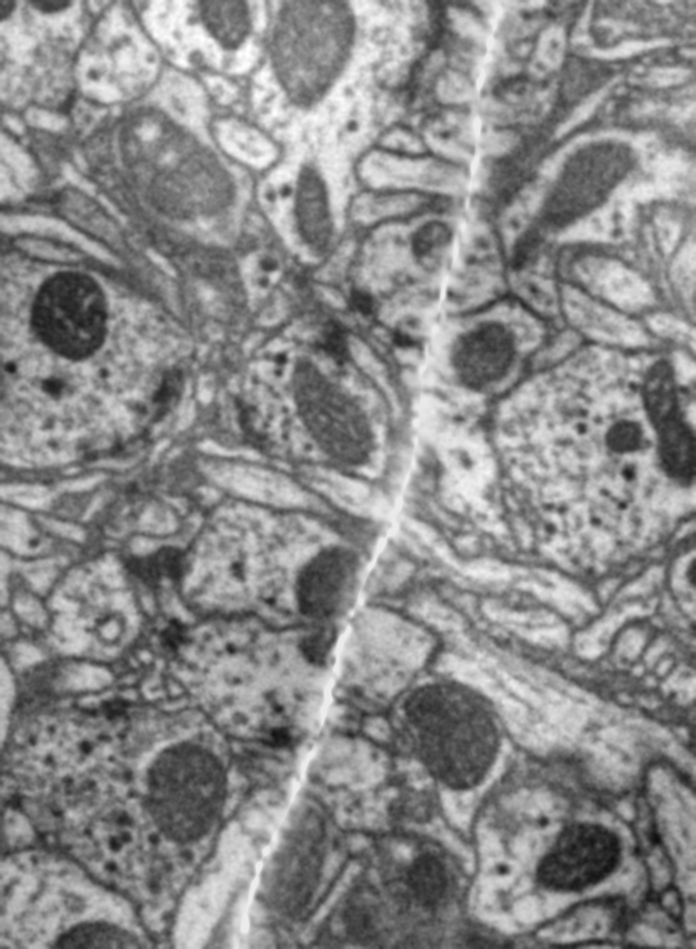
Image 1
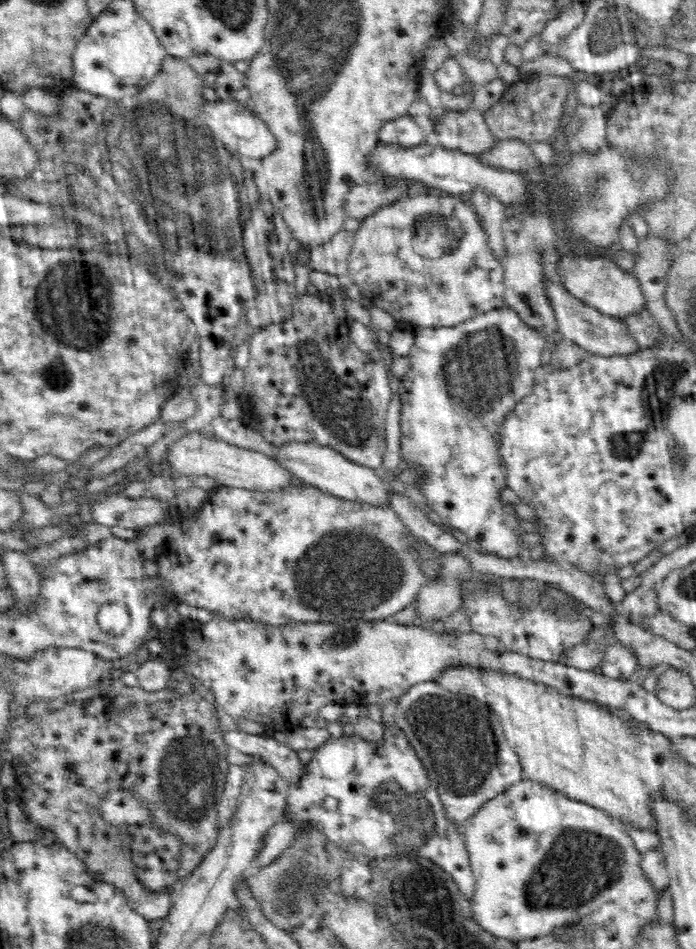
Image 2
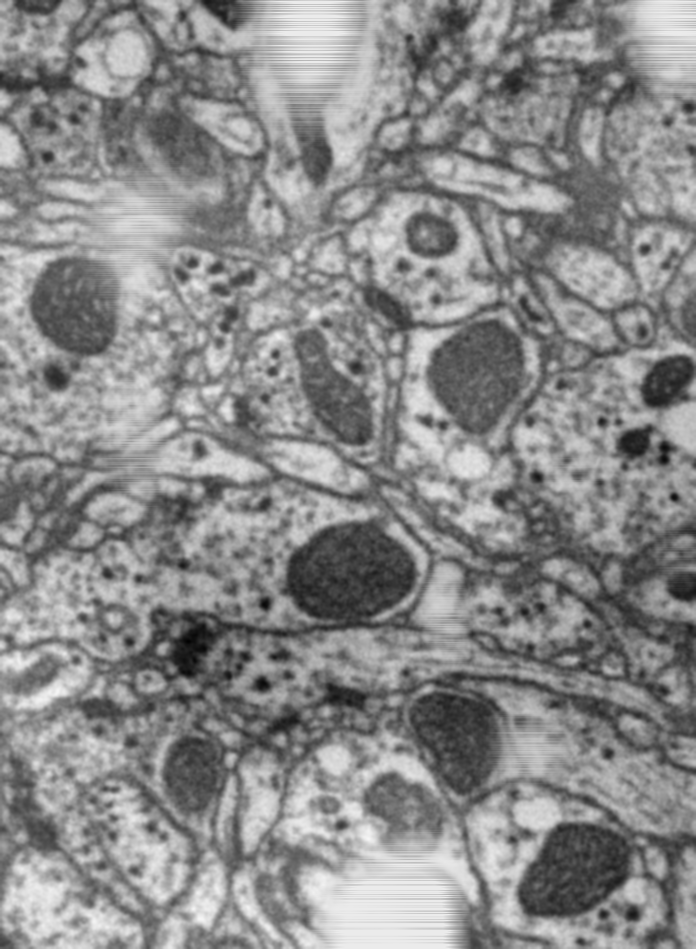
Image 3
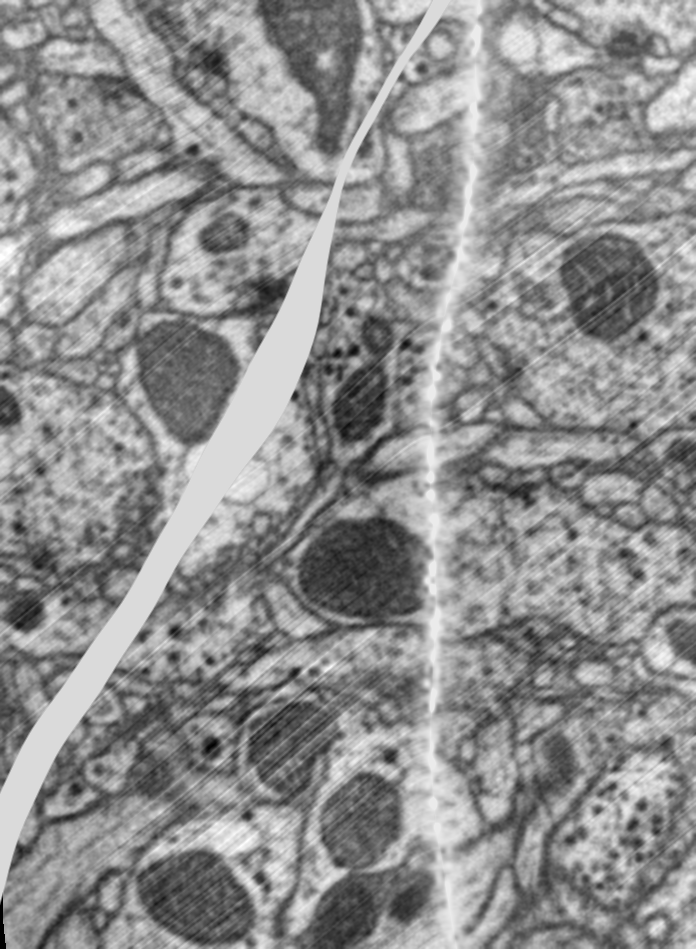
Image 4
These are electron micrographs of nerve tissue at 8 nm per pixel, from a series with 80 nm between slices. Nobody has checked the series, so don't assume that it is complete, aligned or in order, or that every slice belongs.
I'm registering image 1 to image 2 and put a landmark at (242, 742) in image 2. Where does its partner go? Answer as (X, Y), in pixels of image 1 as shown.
(239, 753)

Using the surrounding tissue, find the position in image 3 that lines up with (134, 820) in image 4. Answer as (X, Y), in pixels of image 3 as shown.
(625, 784)

